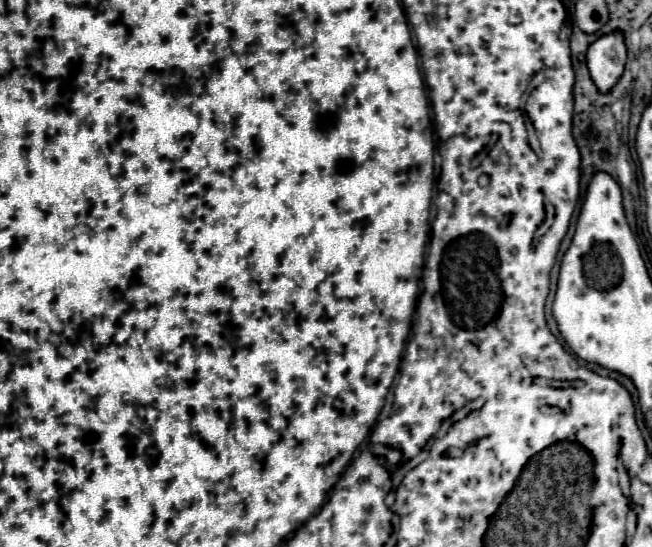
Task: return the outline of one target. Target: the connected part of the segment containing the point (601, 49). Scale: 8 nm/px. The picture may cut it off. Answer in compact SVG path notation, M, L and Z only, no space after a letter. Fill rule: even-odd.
M613 30L611 34L599 36L587 50L587 66L599 92L609 92L623 74L627 60L627 48L623 32Z

